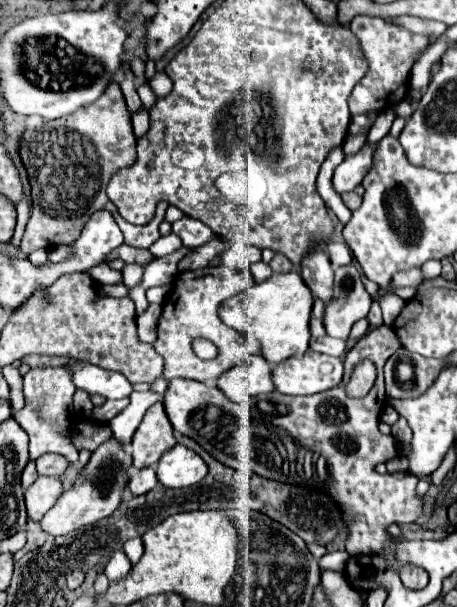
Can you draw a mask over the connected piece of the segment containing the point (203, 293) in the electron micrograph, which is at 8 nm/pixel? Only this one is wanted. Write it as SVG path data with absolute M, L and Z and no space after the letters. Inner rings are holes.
M226 266L216 268L200 268L192 272L180 272L174 278L174 288L168 298L168 302L162 308L162 316L156 326L156 342L152 344L154 350L164 358L164 378L188 378L198 382L214 382L222 372L230 370L236 364L242 364L248 360L248 356L258 354L258 342L254 338L248 338L218 318L218 306L228 300L230 296L250 288L254 284L254 276L250 270L232 270ZM206 338L214 342L220 350L216 360L204 362L200 360L192 350L192 340Z

